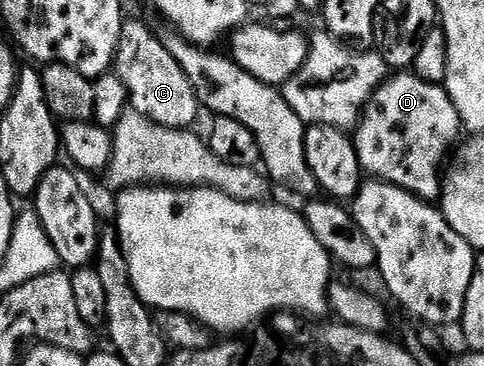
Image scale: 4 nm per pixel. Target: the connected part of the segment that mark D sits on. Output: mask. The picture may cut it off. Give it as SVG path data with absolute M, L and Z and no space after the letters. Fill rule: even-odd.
M394 73L375 89L374 96L363 107L362 118L358 120L352 138L356 157L367 176L396 185L418 199L434 201L442 193L444 160L451 148L459 142L458 134L463 134L463 131L460 113L456 113L456 105L452 105L452 97L445 86L424 81L413 73Z

